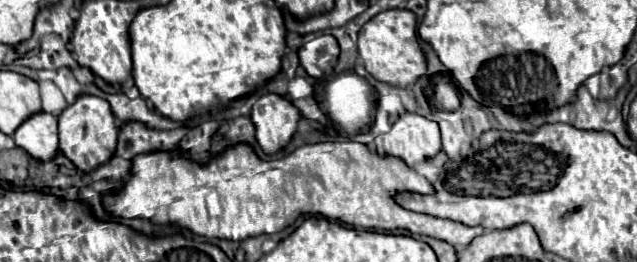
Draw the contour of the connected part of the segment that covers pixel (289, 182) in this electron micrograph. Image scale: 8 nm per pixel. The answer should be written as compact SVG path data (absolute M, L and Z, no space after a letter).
M355 141L343 143L315 143L315 145L301 145L293 153L263 161L257 157L249 143L233 143L225 147L219 155L211 157L209 163L199 165L181 155L181 149L169 151L149 151L139 153L131 159L131 173L129 179L123 183L119 191L105 191L101 195L103 209L111 217L119 219L149 219L153 223L175 223L181 227L191 229L193 233L207 237L207 239L231 239L243 241L247 237L263 235L263 233L277 233L287 225L293 225L299 215L323 215L327 219L347 223L353 227L363 229L377 229L377 231L393 231L393 229L407 229L411 233L431 235L443 239L451 245L467 245L473 237L483 233L483 227L469 227L455 223L451 219L439 219L431 215L419 215L407 209L401 209L393 201L395 191L415 191L415 193L431 193L431 183L407 167L405 161L389 155L379 155L369 151L367 145Z

